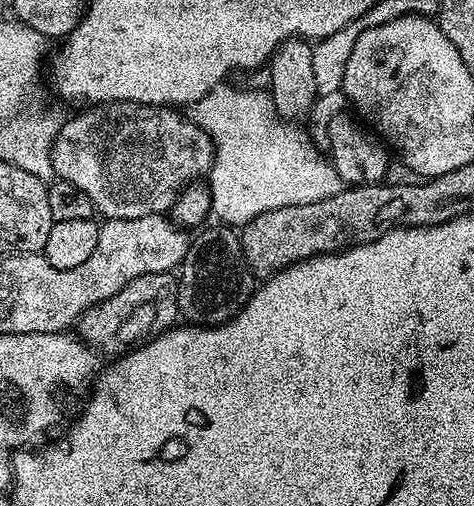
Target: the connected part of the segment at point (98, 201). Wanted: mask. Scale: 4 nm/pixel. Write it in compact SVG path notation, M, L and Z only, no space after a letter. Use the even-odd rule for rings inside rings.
M112 101L109 105L94 105L85 110L57 128L50 156L56 177L74 183L78 191L86 191L93 210L99 216L101 213L101 218L138 219L146 215L167 214L189 186L207 178L212 171L212 140L206 131L199 129L175 108Z

